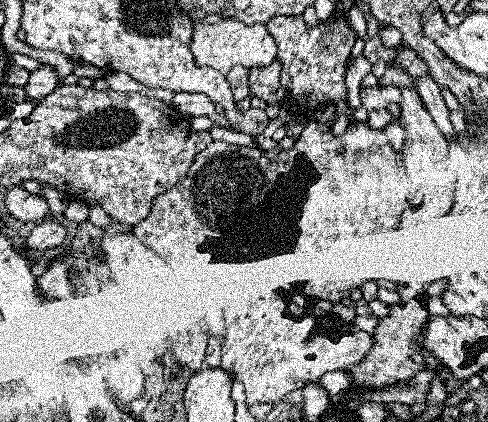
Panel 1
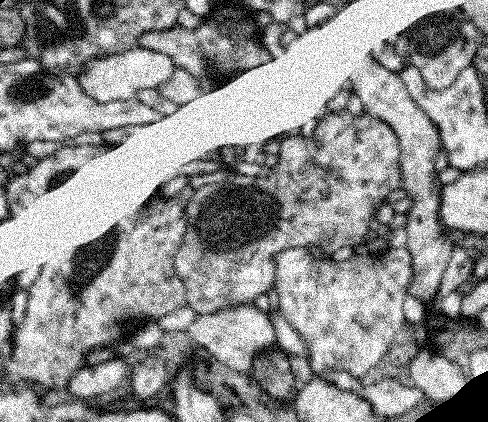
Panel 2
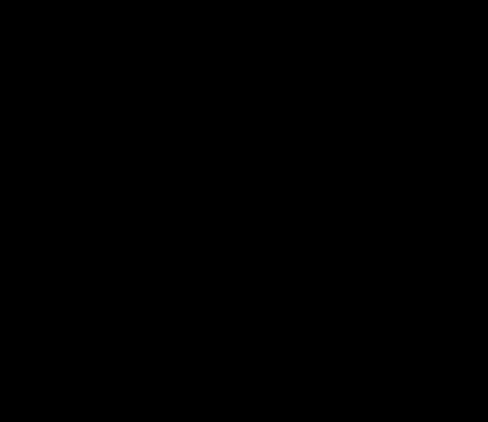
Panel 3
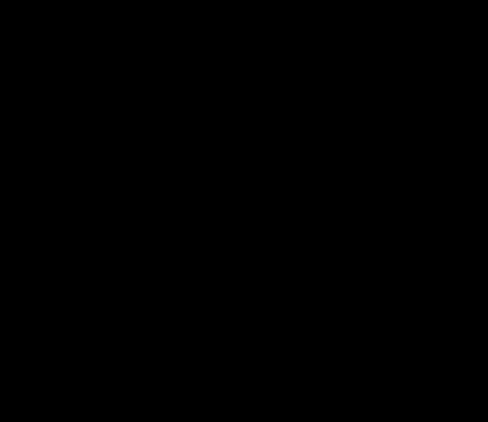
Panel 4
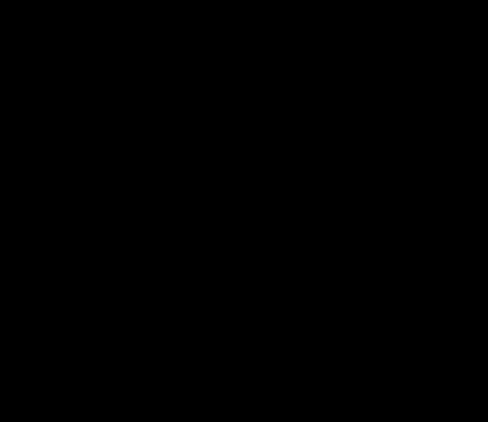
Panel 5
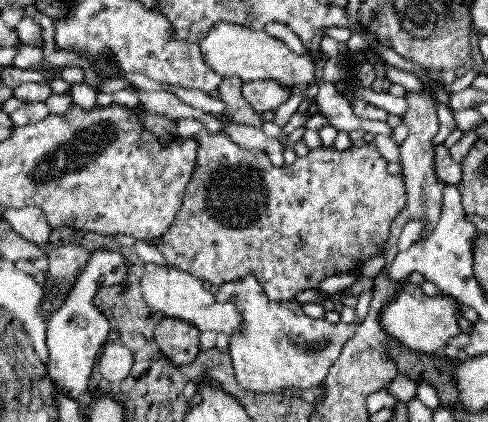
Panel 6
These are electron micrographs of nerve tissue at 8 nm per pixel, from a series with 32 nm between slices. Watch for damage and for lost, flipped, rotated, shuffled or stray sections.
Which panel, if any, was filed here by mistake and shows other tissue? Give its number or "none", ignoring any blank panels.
none

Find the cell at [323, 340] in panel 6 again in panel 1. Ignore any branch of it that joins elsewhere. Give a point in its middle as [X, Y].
[283, 350]

